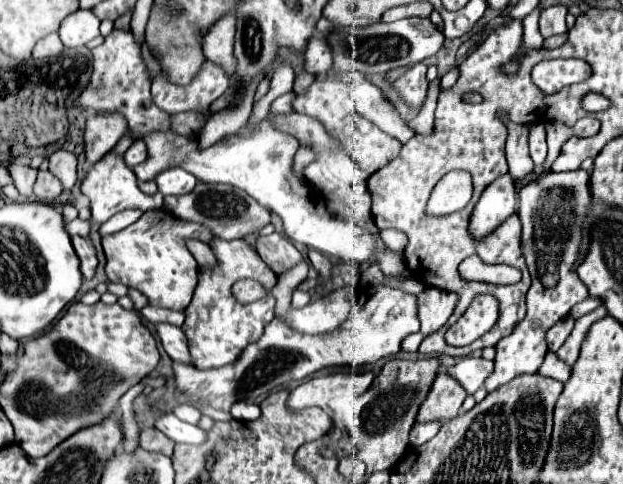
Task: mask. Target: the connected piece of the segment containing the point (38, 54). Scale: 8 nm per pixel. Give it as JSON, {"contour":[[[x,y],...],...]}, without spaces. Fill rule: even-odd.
{"contour":[[[49,34],[37,42],[37,46],[33,50],[33,58],[49,58],[49,56],[57,56],[59,52],[63,52],[63,44],[61,44],[59,36]]]}

